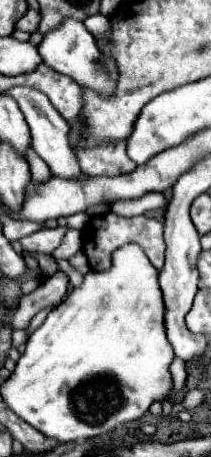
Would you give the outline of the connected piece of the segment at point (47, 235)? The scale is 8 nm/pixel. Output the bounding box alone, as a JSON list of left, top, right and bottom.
[19,226,67,254]

